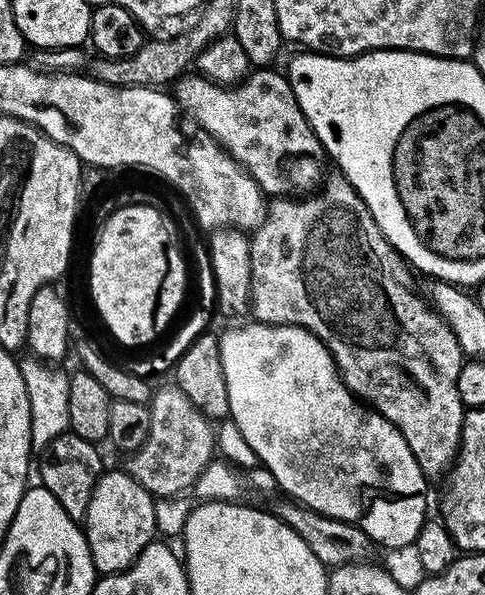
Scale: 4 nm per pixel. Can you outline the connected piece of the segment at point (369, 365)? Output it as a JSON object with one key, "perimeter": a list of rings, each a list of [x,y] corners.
{"perimeter":[[[339,174],[330,176],[323,181],[318,194],[309,195],[307,198],[273,199],[264,219],[260,221],[259,228],[251,233],[251,315],[262,324],[289,324],[295,328],[305,328],[307,332],[313,332],[330,350],[336,363],[336,369],[339,370],[340,377],[344,379],[344,385],[349,388],[352,395],[371,405],[375,411],[386,417],[400,431],[402,438],[406,438],[406,446],[410,446],[410,450],[416,455],[416,461],[422,474],[429,478],[443,477],[452,467],[456,451],[460,449],[460,435],[466,409],[458,394],[458,374],[465,366],[466,357],[463,350],[460,349],[458,338],[450,330],[448,323],[437,314],[435,308],[430,306],[429,301],[425,297],[423,300],[410,285],[400,281],[408,276],[409,269],[406,267],[406,261],[403,256],[392,249],[390,242],[382,234],[382,230],[378,230],[378,222],[374,222],[364,199],[356,193],[354,186],[350,186],[346,177]]]}

